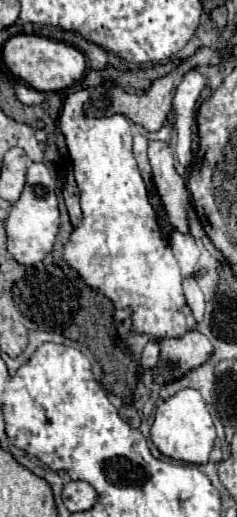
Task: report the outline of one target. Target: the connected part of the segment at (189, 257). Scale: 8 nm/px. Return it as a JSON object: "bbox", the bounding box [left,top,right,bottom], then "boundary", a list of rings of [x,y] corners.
{"bbox":[170,229,200,277],"boundary":[[[174,229],[170,233],[170,247],[174,251],[174,257],[180,263],[182,275],[184,277],[192,275],[194,273],[194,267],[196,267],[196,261],[200,257],[200,249],[196,245],[196,239],[192,235],[186,235],[186,233],[180,233],[180,231]]]}

